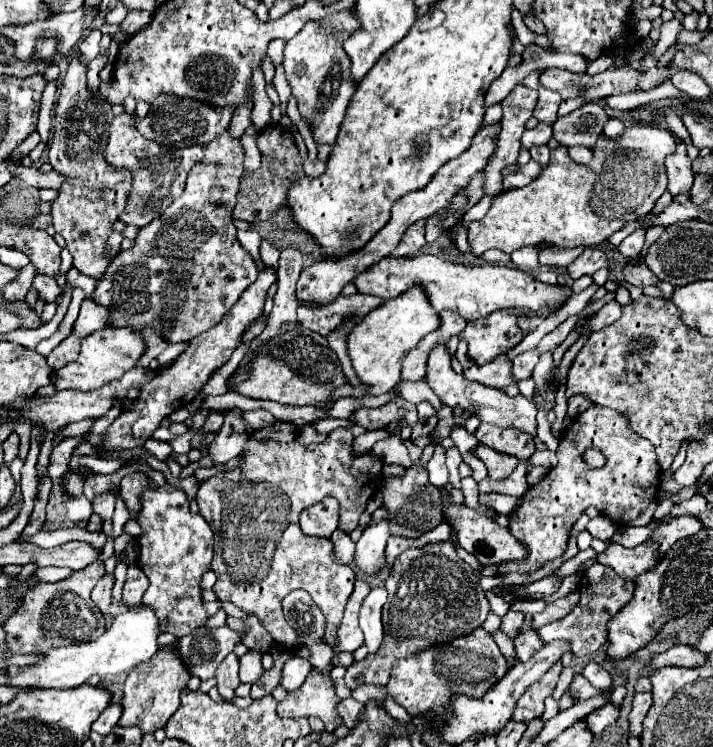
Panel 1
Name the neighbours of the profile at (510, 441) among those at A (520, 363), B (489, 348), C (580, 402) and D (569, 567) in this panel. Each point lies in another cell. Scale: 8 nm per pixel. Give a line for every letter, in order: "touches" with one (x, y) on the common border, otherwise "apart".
A: apart
B: apart
C: apart
D: apart

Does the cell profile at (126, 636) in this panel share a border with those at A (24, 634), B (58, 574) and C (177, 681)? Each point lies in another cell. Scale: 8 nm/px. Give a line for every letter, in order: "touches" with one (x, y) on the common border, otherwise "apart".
A: touches (78, 643)
B: apart
C: touches (145, 661)

